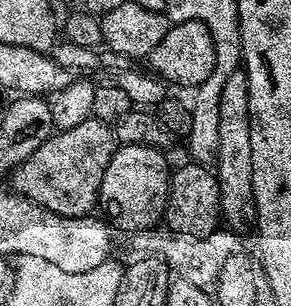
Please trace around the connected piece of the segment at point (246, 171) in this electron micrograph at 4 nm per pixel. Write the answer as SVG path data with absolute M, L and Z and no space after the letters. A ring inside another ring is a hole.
M243 69L228 77L220 97L218 120L218 152L214 173L220 189L220 213L229 227L240 228L256 216L254 200L254 152L250 152L250 112L248 111L248 78ZM229 222L229 223L228 223Z

